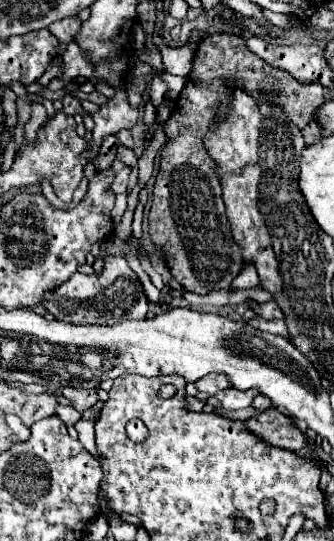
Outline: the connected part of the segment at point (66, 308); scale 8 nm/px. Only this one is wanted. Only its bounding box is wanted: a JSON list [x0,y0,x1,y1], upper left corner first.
[42,256,148,324]

